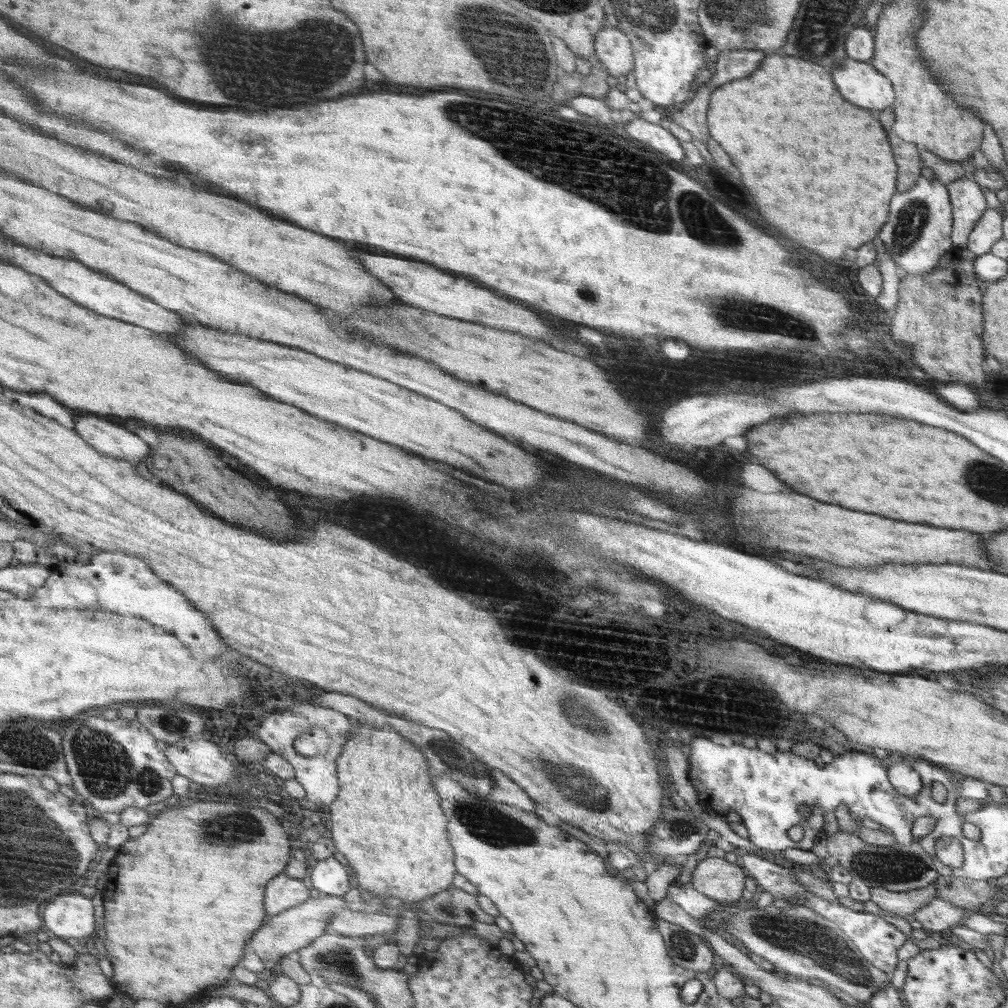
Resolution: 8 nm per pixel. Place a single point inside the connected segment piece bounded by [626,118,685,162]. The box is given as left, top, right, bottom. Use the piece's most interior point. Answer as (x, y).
(659, 138)

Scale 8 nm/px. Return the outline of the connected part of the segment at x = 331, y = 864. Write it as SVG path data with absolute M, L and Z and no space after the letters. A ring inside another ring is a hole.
M334 856L319 860L312 868L310 882L322 895L342 897L353 887L350 869Z

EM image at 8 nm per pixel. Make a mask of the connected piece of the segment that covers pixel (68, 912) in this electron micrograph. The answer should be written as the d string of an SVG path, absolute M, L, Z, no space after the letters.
M68 894L60 896L44 908L45 926L59 938L88 938L95 936L98 930L94 900L84 894Z

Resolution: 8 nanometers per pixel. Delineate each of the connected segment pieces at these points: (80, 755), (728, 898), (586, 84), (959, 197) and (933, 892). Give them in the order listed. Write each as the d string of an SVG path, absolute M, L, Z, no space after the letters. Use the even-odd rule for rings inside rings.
M102 715L77 719L66 729L65 740L75 788L100 813L121 815L130 807L148 808L176 793L173 782L179 772L166 754L169 744L161 742L137 717L131 721L122 717L106 720Z
M706 856L696 866L691 885L704 896L721 904L740 901L744 892L744 880L746 876L736 863Z
M600 62L593 64L588 75L581 75L577 71L571 73L560 71L560 74L562 76L557 78L558 84L554 84L554 92L552 92L554 100L558 100L558 102L570 100L570 98L580 96L580 94L600 98L610 90L608 83L606 83L609 73L606 65Z
M960 178L949 184L950 196L954 196L954 242L957 247L968 247L973 228L986 212L984 192L972 178Z
M937 882L925 888L908 892L888 891L884 888L870 889L871 901L889 914L900 917L914 915L920 907L924 907L937 896Z

